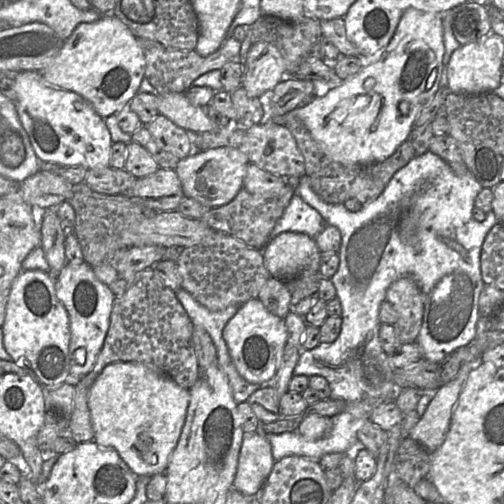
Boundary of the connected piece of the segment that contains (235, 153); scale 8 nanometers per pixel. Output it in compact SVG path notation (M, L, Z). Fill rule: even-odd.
M225 146L194 151L191 155L180 159L175 171L182 183L185 197L197 200L208 209L214 209L231 202L243 188L249 163L249 158L245 153Z

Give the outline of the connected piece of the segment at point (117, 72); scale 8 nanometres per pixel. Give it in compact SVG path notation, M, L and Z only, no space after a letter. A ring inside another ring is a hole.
M113 15L102 16L95 22L79 24L64 41L60 53L52 64L39 72L53 85L79 95L102 119L106 119L117 115L137 95L139 86L145 78L145 70L146 61L138 38L125 23Z

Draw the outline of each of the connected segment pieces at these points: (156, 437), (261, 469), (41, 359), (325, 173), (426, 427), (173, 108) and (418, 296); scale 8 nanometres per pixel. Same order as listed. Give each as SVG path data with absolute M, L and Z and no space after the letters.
M142 363L110 364L102 370L88 394L93 441L116 450L137 476L165 473L179 440L189 401L188 388Z
M259 430L244 433L233 482L234 489L249 497L257 496L274 463L275 459L267 436Z
M40 270L22 271L14 280L2 326L3 344L11 361L29 369L43 387L68 383L77 386L81 381L70 373L69 315L55 293L55 278Z
M410 139L401 143L384 161L368 165L344 165L329 159L326 155L319 171L310 175L310 186L323 201L329 204L343 204L346 200L354 198L366 205L381 195L393 175L413 157L415 151Z
M480 358L465 362L456 377L432 393L432 399L408 437L418 442L429 453L435 452L444 442L450 427L452 413L469 373L476 369Z
M186 92L158 96L158 112L186 131L203 133L224 128L211 120L202 107L193 105Z
M408 276L397 279L387 289L386 301L398 314L394 328L400 343L416 342L424 315L423 295L416 281Z

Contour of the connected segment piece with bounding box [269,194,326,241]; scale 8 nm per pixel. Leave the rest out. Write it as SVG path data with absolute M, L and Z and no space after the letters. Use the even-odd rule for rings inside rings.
M295 194L277 221L269 241L283 232L304 233L315 238L326 226L321 214Z

